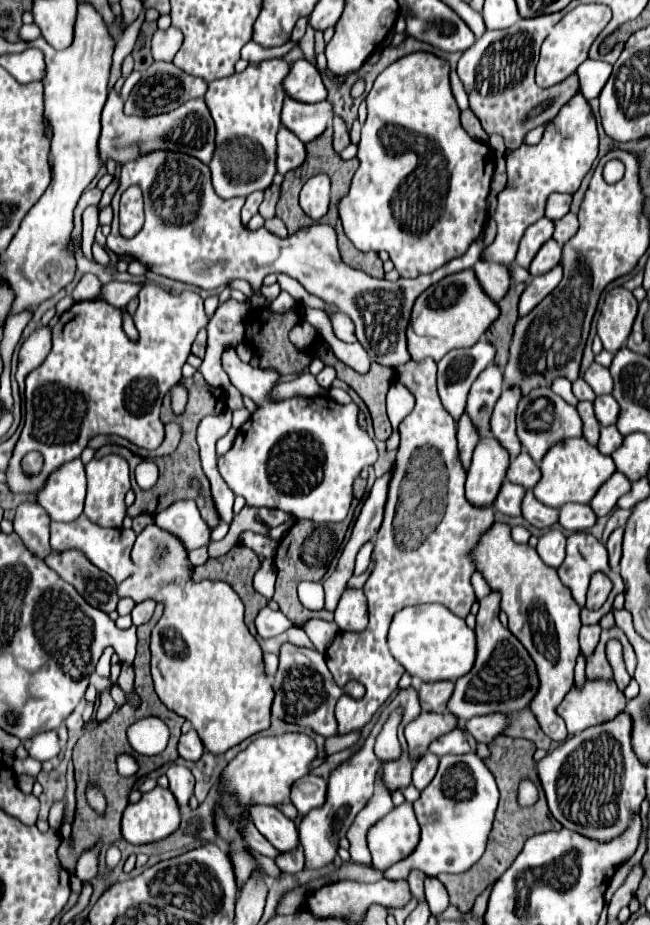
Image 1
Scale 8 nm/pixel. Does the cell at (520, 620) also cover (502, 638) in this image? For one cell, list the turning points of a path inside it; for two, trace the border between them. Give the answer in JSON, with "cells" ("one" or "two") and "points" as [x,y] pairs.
{"cells":"two","points":[[507,627],[520,640],[536,663],[540,687],[535,700],[532,700],[529,708]]}

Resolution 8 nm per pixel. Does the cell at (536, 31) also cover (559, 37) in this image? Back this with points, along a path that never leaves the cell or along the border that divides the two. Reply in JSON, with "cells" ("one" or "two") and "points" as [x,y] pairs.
{"cells":"two","points":[[542,46],[542,42],[544,42],[546,36],[548,36],[549,34],[549,31],[551,31],[552,24],[558,23],[564,16]]}

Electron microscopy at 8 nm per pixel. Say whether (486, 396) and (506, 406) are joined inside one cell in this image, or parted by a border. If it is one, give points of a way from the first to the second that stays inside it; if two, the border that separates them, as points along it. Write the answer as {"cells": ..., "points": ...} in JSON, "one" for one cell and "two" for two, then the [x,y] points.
{"cells":"two","points":[[490,434],[489,417],[492,415],[493,405],[496,405],[496,402],[500,399],[500,396],[502,395],[503,387],[505,387]]}

